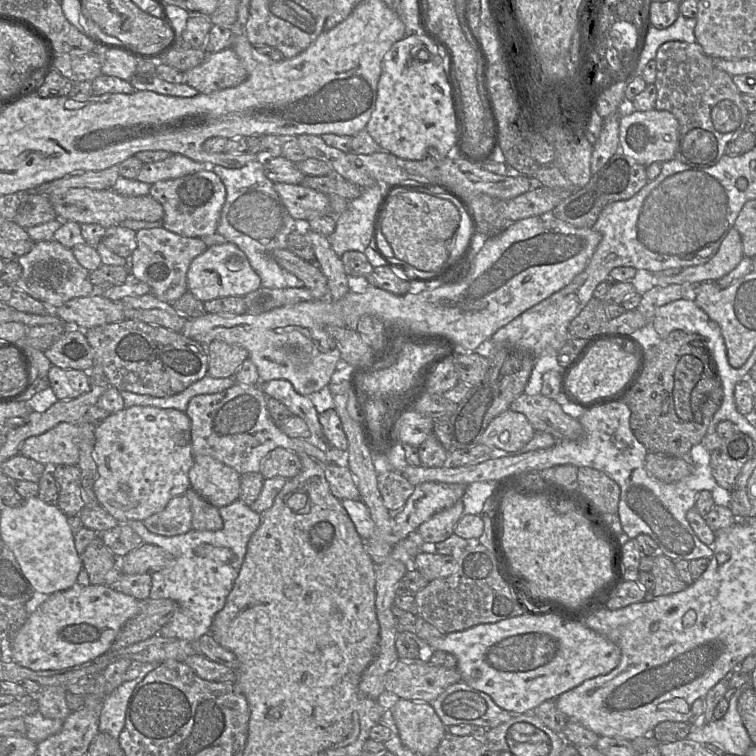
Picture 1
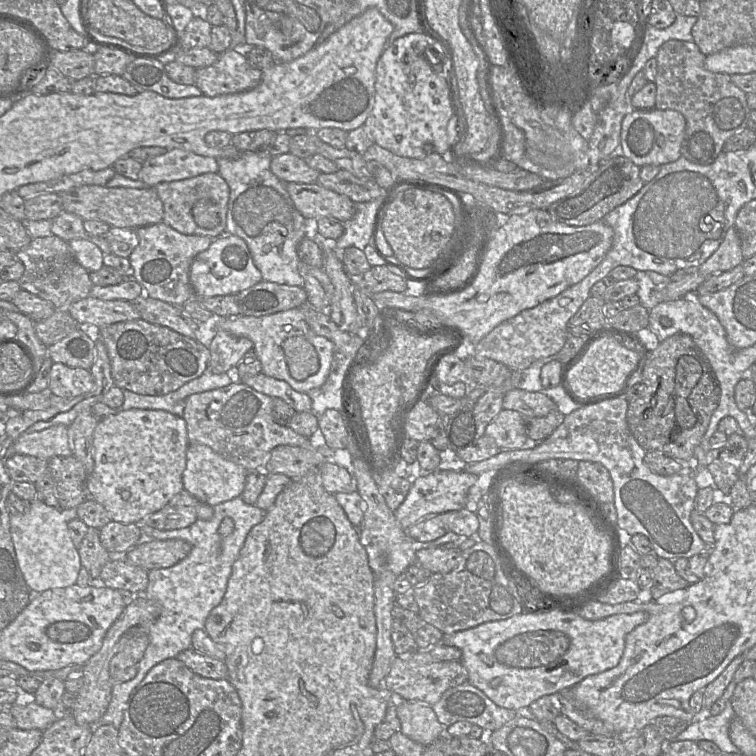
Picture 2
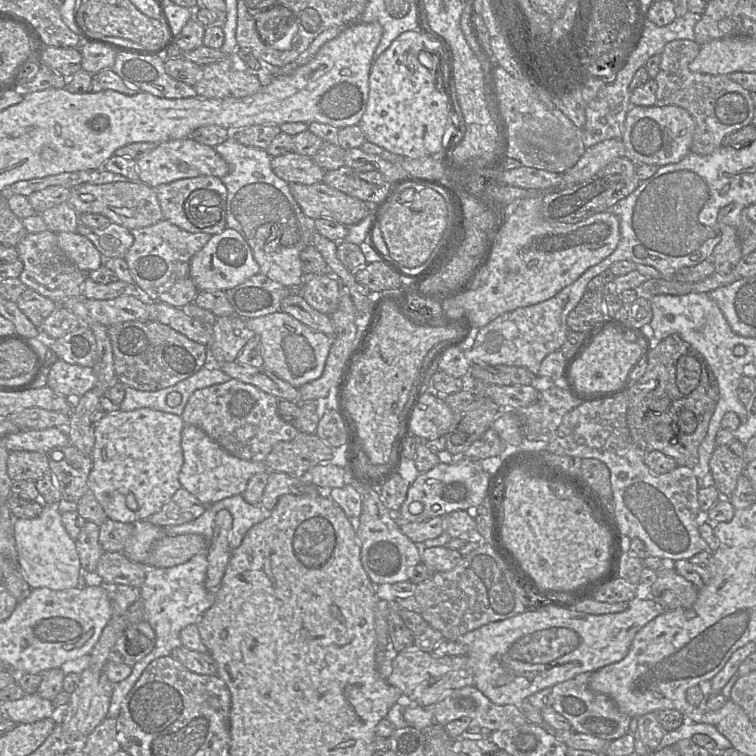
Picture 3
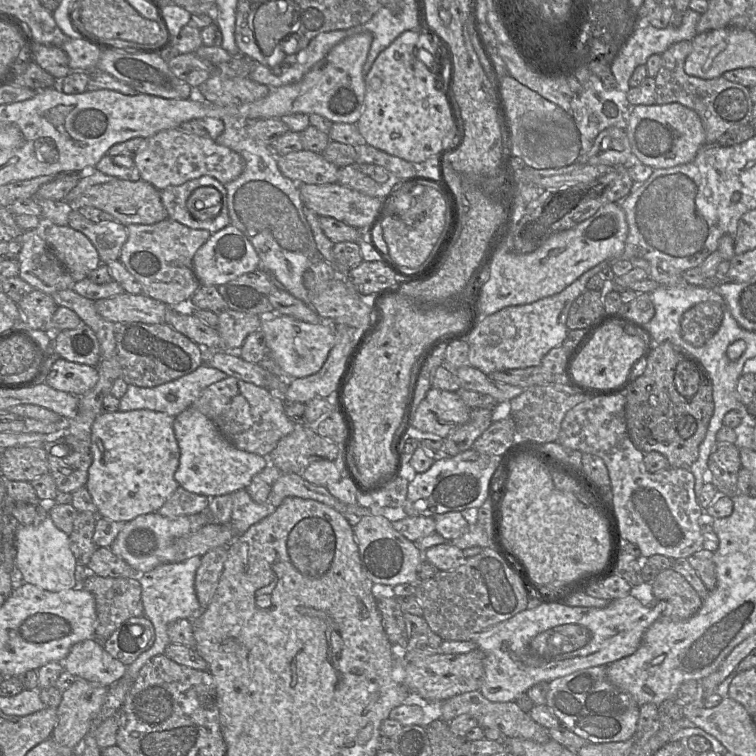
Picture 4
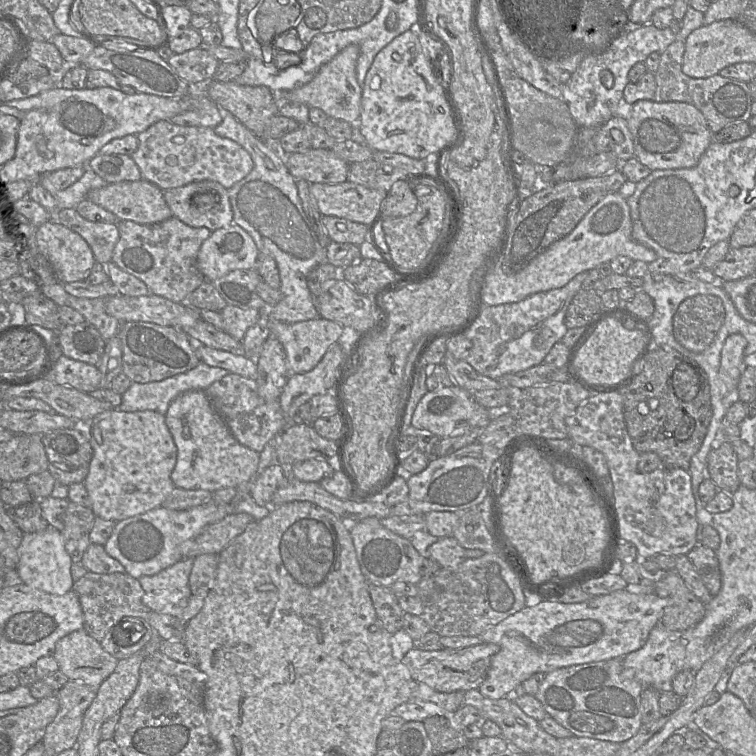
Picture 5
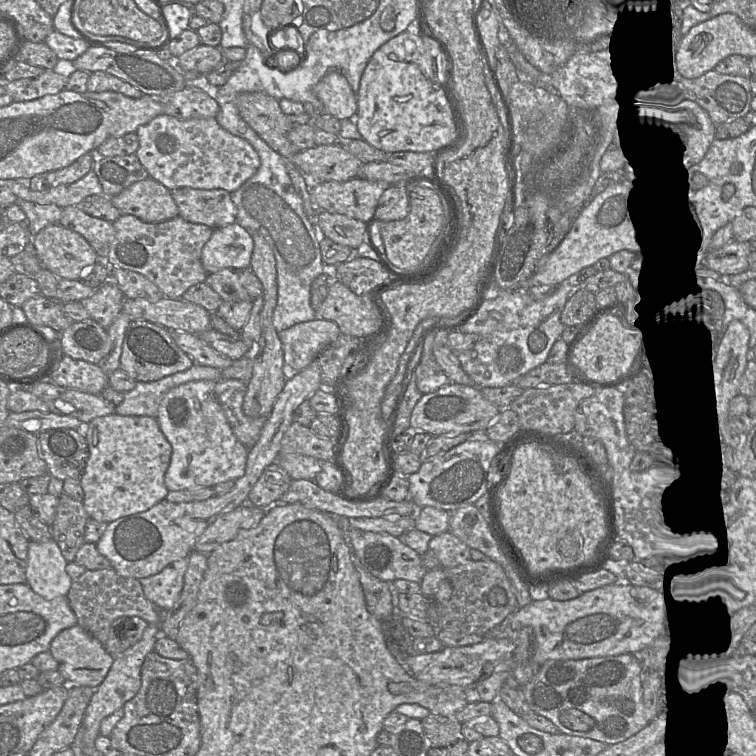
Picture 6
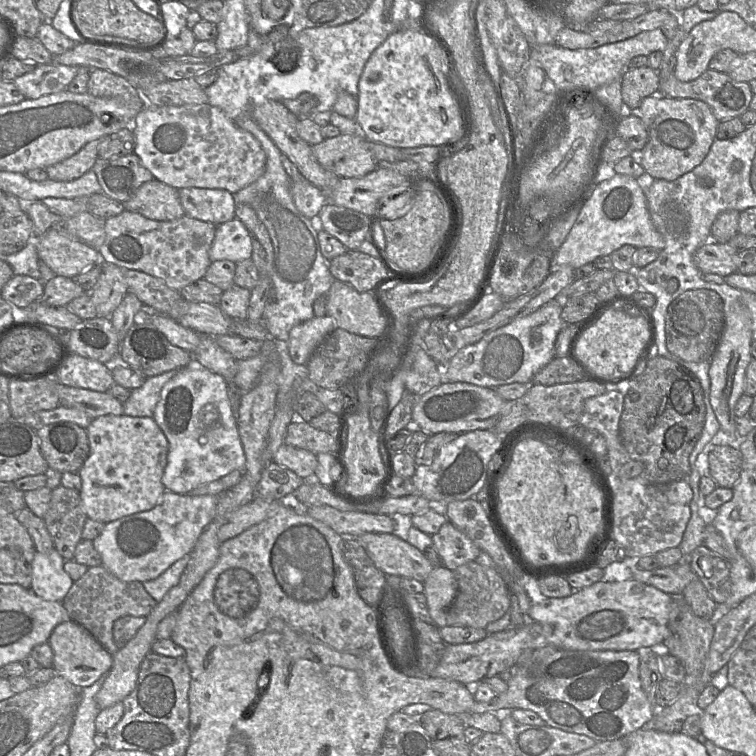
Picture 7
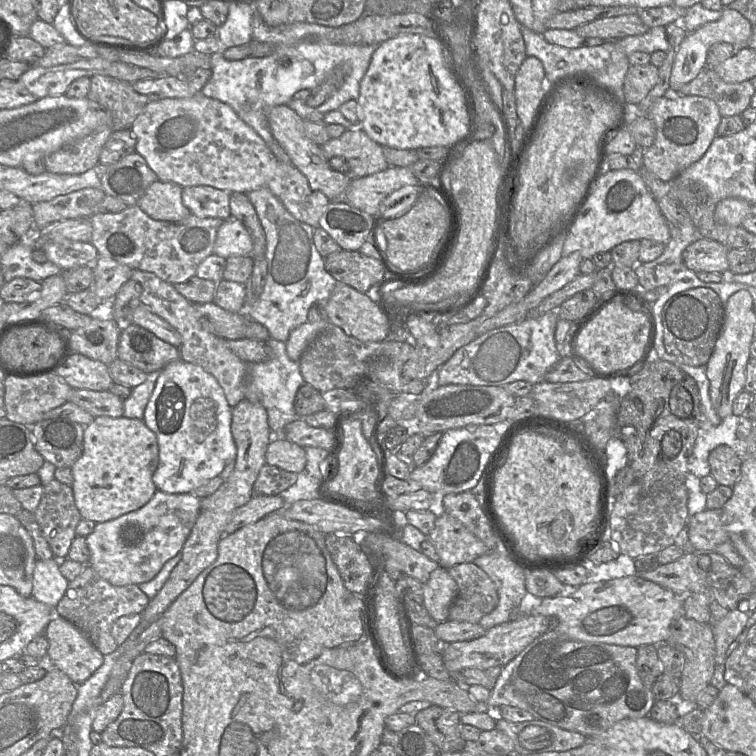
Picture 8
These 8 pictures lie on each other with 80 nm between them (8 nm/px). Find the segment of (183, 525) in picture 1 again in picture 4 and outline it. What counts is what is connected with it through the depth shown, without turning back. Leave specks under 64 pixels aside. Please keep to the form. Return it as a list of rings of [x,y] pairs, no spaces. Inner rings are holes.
[[[179,486],[157,512],[168,518],[195,515],[207,511],[210,499]]]

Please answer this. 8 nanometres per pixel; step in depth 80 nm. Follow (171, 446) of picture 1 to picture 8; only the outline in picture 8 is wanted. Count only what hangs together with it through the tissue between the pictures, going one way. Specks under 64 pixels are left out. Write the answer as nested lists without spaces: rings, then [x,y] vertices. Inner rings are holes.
[[[96,417],[85,427],[83,453],[71,467],[74,501],[82,519],[97,524],[143,507],[157,491],[152,477],[158,464],[157,438],[143,419]]]

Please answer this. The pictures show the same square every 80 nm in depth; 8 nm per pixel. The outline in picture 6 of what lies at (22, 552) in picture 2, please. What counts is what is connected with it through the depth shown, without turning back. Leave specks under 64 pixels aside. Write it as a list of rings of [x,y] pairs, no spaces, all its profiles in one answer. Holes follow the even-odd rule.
[[[53,538],[46,542],[29,542],[26,566],[26,583],[46,600],[66,596],[73,580],[66,572],[67,561]]]

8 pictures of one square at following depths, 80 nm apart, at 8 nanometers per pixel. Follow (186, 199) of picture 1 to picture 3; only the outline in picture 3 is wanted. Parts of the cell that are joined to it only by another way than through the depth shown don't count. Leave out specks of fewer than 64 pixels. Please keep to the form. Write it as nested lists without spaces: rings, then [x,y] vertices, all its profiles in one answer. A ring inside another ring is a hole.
[[[198,176],[161,184],[155,188],[163,219],[190,233],[220,234],[227,228],[228,192],[222,180],[216,176]],[[199,189],[215,191],[221,198],[221,218],[211,227],[199,228],[193,225],[184,211],[184,203],[189,195]]]

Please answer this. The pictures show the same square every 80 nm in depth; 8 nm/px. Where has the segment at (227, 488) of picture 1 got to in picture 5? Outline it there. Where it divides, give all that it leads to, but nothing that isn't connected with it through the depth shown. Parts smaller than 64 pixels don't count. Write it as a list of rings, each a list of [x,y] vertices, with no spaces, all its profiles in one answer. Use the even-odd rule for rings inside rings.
[[[187,391],[178,395],[168,407],[165,422],[177,447],[177,460],[171,473],[176,488],[214,492],[236,488],[250,479],[255,481],[259,453],[235,439],[212,407],[205,391]]]

